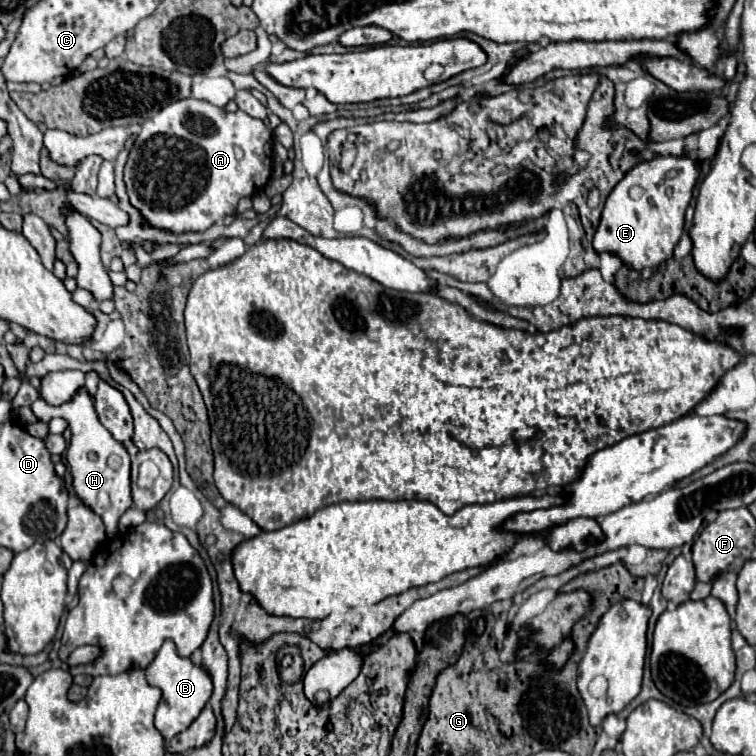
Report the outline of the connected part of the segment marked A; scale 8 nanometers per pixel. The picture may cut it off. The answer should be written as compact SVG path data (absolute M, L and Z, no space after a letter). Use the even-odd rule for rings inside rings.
M184 98L164 106L154 118L142 124L124 166L124 184L130 204L140 212L142 224L172 234L202 232L224 216L236 212L240 198L258 192L258 176L262 176L262 190L272 174L272 130L258 118L238 110L234 114L218 108L206 100Z

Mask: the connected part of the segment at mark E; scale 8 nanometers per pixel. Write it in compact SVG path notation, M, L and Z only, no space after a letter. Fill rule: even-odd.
M654 156L634 166L610 192L600 226L594 234L594 250L614 252L624 264L644 270L654 268L672 256L684 232L684 212L692 200L692 190L700 174L698 160L688 156ZM636 186L640 190L636 190Z

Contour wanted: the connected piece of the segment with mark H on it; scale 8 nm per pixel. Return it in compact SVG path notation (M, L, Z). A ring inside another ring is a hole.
M82 386L76 390L72 400L62 406L42 406L42 398L32 404L32 412L38 420L48 423L52 418L64 418L72 430L72 438L66 450L66 460L72 472L72 486L76 496L92 508L106 526L106 536L114 538L118 534L120 516L132 506L130 496L130 456L126 448L114 440L114 436L100 424L98 414L94 410L94 400L88 390Z

